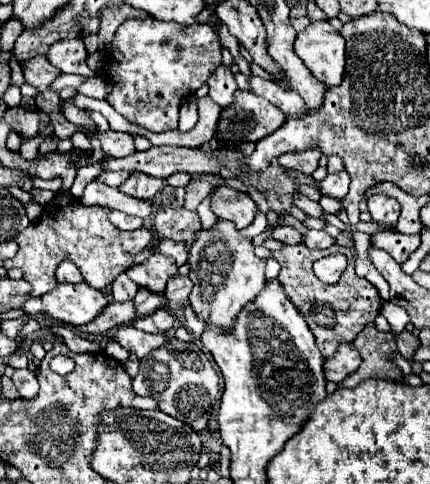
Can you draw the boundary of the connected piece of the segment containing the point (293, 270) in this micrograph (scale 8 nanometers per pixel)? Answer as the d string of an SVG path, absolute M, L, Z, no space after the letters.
M284 244L280 250L272 252L272 258L278 260L282 266L278 282L282 284L288 300L294 302L298 312L304 316L324 358L332 358L338 344L352 342L366 324L374 322L374 318L382 308L382 298L378 296L378 290L368 280L356 276L352 262L350 262L350 270L346 270L346 276L340 278L338 284L326 286L322 280L314 276L312 264L318 258L328 256L332 252L338 252L338 248L332 246L328 250L310 250L306 244L292 244L292 246Z

